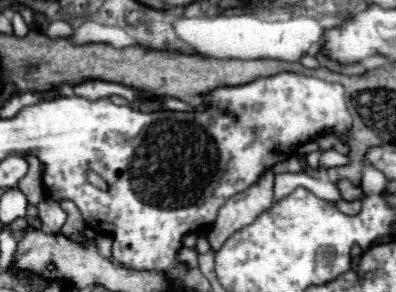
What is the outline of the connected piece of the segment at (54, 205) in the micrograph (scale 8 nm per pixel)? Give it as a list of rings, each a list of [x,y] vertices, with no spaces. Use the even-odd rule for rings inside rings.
[[[43,195],[43,199],[41,199],[41,203],[37,205],[37,209],[39,209],[39,219],[43,221],[43,225],[49,229],[49,231],[53,231],[53,233],[57,233],[63,225],[65,225],[65,221],[67,221],[67,213],[59,207],[59,203],[53,199],[53,197],[49,197],[49,195]]]

